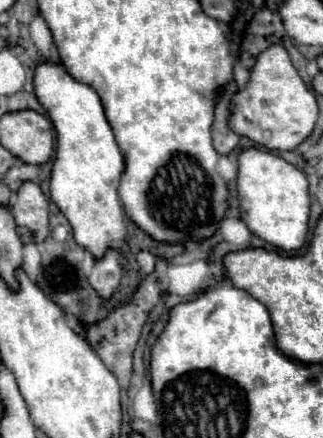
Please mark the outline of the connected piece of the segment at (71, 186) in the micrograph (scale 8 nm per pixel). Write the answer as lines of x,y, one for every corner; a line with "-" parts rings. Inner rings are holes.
46,60
46,64
42,64
38,72
34,72
34,92
36,92
38,102
46,108
56,128
56,156
54,156
52,174
50,174
52,202
68,218
72,232
74,232
74,240
80,246
88,248
94,258
102,258
108,248
120,250
128,242
124,210
116,194
116,188
120,184
120,176
124,170
124,156
116,146
114,134
104,116
104,106
102,106
100,96
90,84
78,82
74,76
70,76
64,64
54,64
50,60

